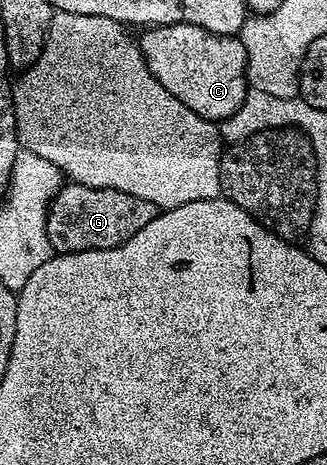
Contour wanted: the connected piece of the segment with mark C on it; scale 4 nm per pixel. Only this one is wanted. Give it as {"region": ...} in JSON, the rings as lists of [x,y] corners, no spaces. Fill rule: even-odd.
{"region":[[[193,24],[152,26],[142,31],[137,41],[149,72],[185,108],[197,112],[205,120],[219,124],[231,117],[241,107],[249,89],[247,81],[246,52],[238,37],[229,34],[205,32]]]}

